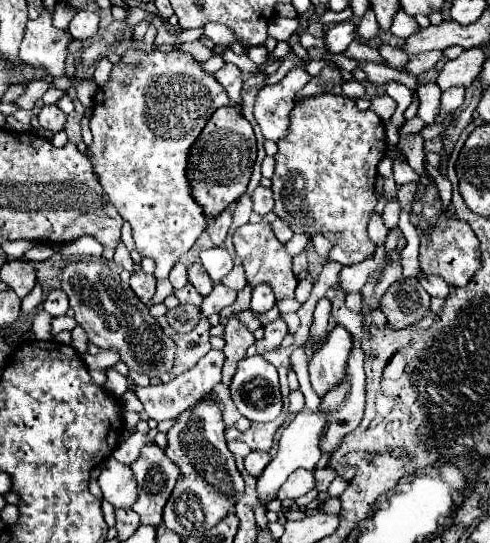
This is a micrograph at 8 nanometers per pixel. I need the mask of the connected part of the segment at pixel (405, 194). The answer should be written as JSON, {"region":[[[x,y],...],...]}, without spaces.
{"region":[[[416,181],[414,183],[406,183],[406,185],[396,185],[396,187],[398,187],[398,201],[402,205],[410,203],[414,199],[414,193],[418,191],[418,183]]]}

